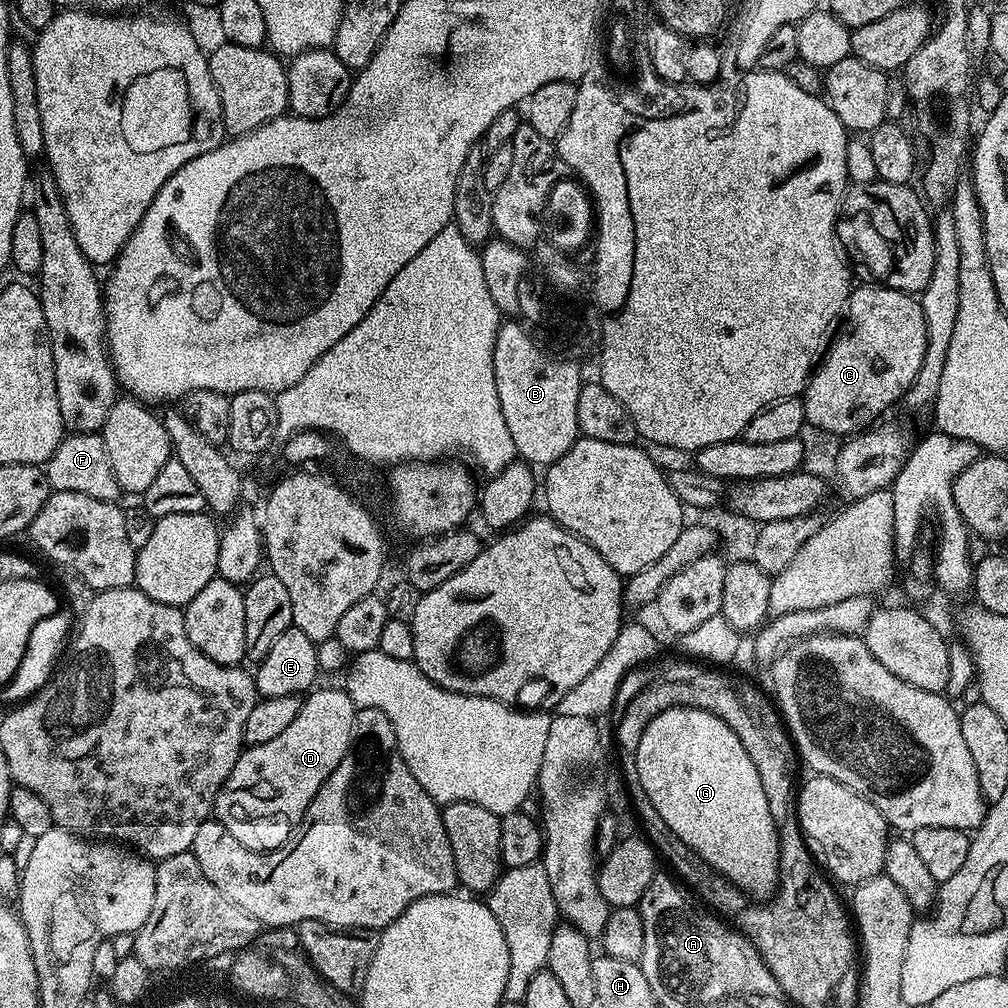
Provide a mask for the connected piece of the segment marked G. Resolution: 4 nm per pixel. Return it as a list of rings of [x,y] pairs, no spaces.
[[[701,708],[662,710],[662,714],[658,714],[646,726],[646,730],[642,734],[642,742],[638,742],[636,747],[636,777],[638,782],[642,782],[642,790],[646,790],[648,804],[654,806],[654,810],[658,810],[662,822],[666,822],[666,826],[670,826],[670,830],[674,834],[678,834],[678,838],[682,838],[682,842],[686,842],[686,846],[690,846],[696,851],[715,872],[722,874],[745,897],[764,896],[760,898],[768,898],[775,893],[780,882],[780,833],[776,831],[776,823],[770,814],[770,806],[766,802],[766,790],[762,790],[762,778],[757,761],[750,754],[746,754],[746,746],[742,746],[738,734],[734,734],[734,730],[730,730],[730,726],[726,726],[726,722],[722,722],[722,718]]]

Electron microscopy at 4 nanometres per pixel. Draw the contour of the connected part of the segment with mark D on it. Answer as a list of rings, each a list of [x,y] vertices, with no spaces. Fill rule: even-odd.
[[[343,687],[319,688],[303,697],[298,718],[278,738],[241,751],[234,770],[216,795],[215,819],[250,850],[272,852],[291,838],[310,802],[352,744],[356,705]]]

